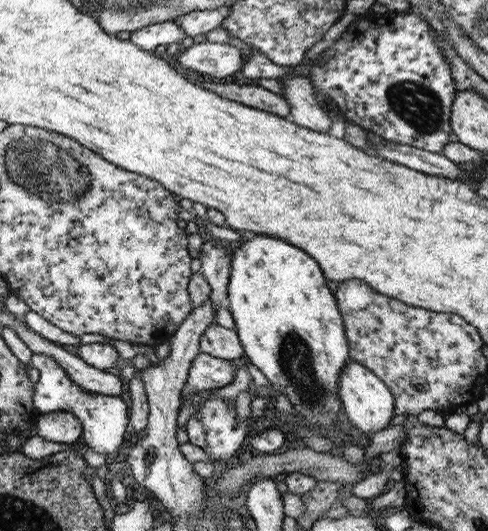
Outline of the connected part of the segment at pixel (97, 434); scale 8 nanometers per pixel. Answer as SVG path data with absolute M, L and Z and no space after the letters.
M33 353L30 362L40 371L35 393L36 410L39 410L40 414L59 411L75 414L83 423L81 439L86 446L111 459L112 451L117 451L122 445L122 437L128 427L128 411L122 397L104 396L78 386L71 377L68 377L68 373L58 364L58 360L48 354Z

